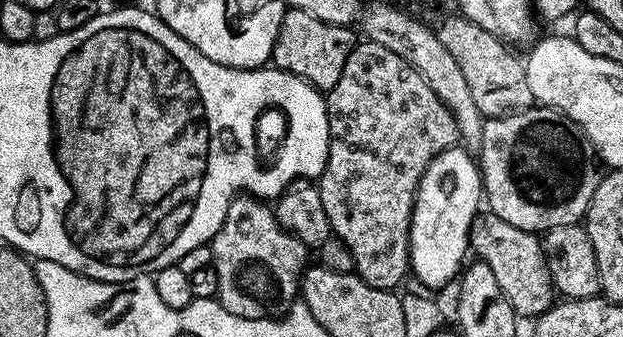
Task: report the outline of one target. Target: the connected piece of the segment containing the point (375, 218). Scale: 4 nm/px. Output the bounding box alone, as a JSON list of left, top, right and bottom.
[316,39,460,291]

